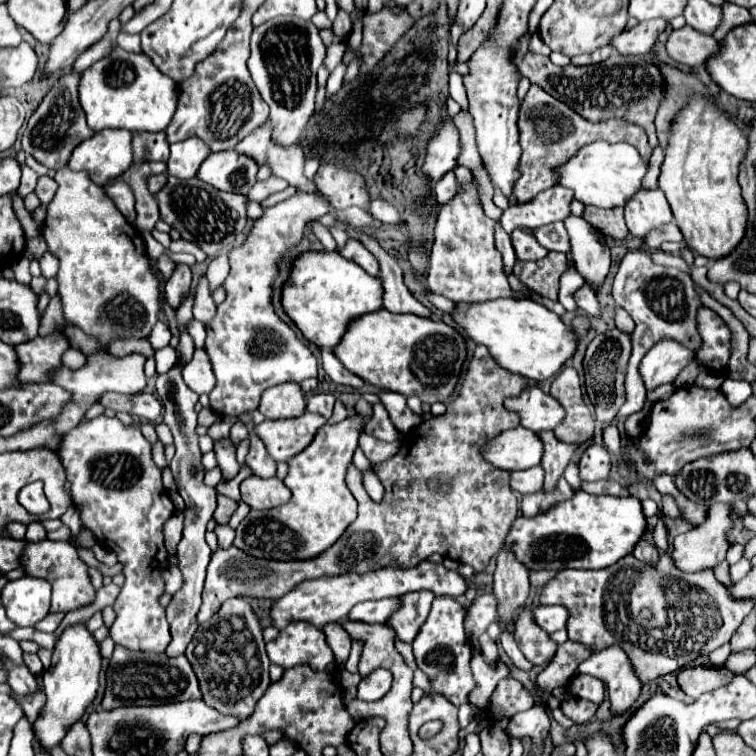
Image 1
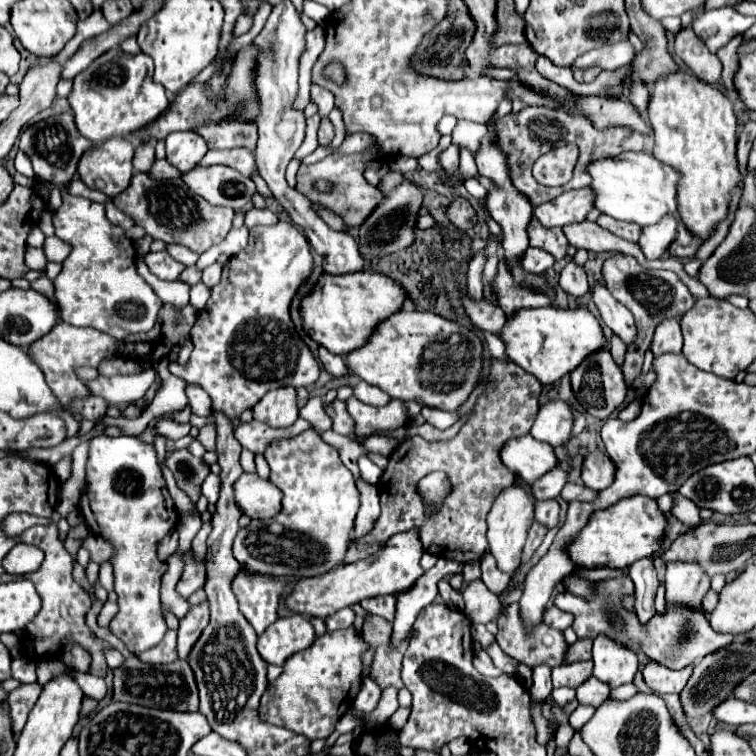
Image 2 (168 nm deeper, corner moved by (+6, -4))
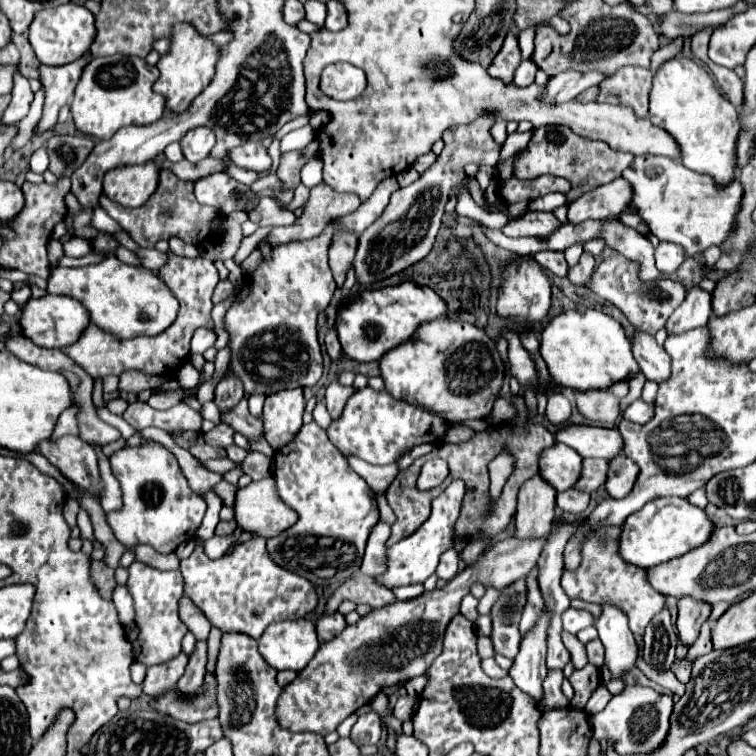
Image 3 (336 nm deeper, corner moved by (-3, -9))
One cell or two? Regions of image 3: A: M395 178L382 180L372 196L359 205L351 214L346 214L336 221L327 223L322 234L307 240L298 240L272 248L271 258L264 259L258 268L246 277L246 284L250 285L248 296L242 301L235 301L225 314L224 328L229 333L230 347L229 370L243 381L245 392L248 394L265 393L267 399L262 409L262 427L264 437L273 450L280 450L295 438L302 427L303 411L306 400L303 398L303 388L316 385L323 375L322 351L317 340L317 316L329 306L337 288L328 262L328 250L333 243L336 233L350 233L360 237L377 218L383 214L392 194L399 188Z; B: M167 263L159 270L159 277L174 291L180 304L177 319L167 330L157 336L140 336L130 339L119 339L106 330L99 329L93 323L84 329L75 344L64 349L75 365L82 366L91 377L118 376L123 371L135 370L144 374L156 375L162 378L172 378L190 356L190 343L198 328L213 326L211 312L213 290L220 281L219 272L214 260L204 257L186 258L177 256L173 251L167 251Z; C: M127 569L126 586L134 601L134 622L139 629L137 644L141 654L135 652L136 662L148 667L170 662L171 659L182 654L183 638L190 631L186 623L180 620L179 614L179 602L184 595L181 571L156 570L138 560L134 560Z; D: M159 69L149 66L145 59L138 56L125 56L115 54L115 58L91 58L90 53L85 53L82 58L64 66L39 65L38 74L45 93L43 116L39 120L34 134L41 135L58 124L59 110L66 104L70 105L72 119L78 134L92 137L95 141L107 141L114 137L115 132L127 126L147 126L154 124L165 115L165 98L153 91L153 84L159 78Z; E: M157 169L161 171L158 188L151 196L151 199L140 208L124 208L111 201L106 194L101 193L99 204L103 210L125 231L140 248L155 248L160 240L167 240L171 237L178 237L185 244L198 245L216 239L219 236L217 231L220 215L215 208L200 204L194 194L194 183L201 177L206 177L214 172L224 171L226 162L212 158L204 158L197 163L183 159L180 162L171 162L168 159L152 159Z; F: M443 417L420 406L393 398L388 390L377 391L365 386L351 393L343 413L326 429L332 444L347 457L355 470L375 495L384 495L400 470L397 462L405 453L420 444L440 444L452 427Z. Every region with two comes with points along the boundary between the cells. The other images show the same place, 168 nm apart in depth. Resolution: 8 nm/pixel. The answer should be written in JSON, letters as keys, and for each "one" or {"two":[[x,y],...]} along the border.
{"A":{"two":[[302,388],[284,388],[267,394]]},"B":"one","C":"one","D":{"two":[[90,56],[82,68],[78,82],[73,90],[70,104]]},"E":{"two":[[161,172],[169,169],[182,179],[190,180],[193,183]]},"F":{"two":[[347,457],[354,455],[369,463],[378,465],[396,463]]}}

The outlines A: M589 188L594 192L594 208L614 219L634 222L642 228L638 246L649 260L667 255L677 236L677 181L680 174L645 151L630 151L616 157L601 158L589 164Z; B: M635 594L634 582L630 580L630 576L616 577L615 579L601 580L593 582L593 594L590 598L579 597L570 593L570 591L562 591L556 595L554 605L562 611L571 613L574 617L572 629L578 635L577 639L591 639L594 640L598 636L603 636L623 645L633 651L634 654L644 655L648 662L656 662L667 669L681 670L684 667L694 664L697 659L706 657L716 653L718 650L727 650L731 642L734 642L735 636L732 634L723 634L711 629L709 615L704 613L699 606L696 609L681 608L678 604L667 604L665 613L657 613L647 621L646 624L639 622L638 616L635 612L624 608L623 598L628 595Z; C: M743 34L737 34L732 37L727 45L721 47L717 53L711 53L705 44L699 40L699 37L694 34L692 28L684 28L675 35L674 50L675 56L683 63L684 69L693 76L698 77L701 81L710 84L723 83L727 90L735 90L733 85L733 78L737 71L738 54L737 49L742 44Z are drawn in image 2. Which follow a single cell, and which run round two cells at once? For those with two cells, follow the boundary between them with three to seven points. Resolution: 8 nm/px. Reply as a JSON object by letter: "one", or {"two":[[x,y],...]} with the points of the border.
{"A":{"two":[[675,215],[664,215],[656,223],[642,228]]},"B":"one","C":{"two":[[716,54],[722,66],[720,73],[721,82]]}}

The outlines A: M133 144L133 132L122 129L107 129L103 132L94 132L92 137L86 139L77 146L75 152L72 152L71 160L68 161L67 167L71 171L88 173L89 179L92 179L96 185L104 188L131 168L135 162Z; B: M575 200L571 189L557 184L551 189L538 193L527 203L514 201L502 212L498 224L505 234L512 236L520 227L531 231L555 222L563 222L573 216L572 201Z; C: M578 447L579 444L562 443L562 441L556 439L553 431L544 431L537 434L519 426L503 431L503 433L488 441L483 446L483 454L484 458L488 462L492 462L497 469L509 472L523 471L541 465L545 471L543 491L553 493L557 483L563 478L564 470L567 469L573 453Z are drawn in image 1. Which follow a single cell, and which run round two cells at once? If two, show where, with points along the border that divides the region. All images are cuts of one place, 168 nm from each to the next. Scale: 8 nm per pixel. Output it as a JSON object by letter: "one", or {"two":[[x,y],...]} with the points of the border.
{"A":"one","B":"one","C":{"two":[[537,434],[543,446],[540,464]]}}

